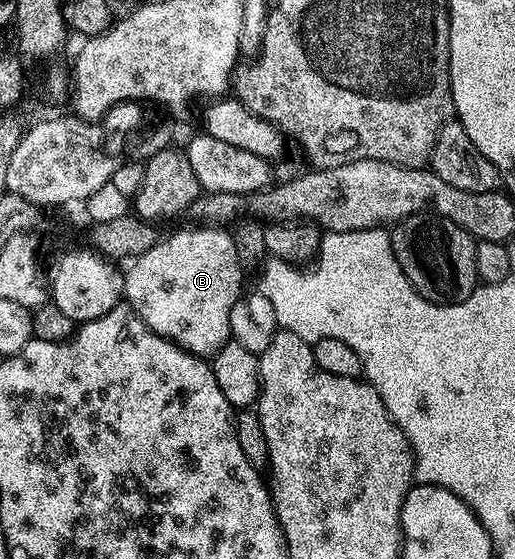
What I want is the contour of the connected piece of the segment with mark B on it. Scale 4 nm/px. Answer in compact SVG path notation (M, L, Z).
M218 226L193 227L194 228L186 229L184 232L172 233L167 240L159 239L145 254L143 254L143 256L137 257L137 259L131 263L134 265L132 265L130 269L128 267L125 269L126 290L124 293L124 300L125 303L129 304L130 307L134 309L136 315L138 315L153 332L160 334L164 339L170 340L176 347L182 348L185 352L190 352L193 356L210 358L217 354L217 352L219 352L231 339L229 315L232 311L233 304L243 295L244 288L242 288L242 277L244 277L244 271L240 266L240 262L237 261L236 246L234 245L232 235L229 231L223 230Z

